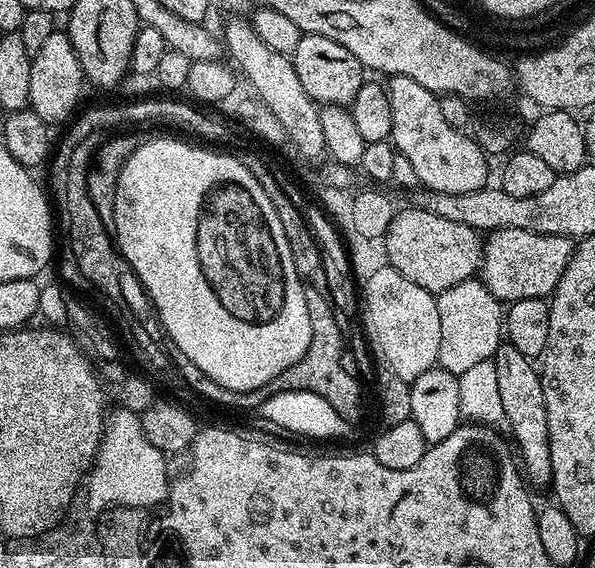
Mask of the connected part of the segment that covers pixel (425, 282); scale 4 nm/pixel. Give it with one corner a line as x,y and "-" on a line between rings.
408,205
394,216
392,225
388,225
385,243
387,245
387,261
395,267
408,281
416,281
424,289
441,293
459,285
465,279
473,279
478,266
484,263
484,239
473,227
460,221
448,221
445,217
436,217
436,213
426,212
423,208

